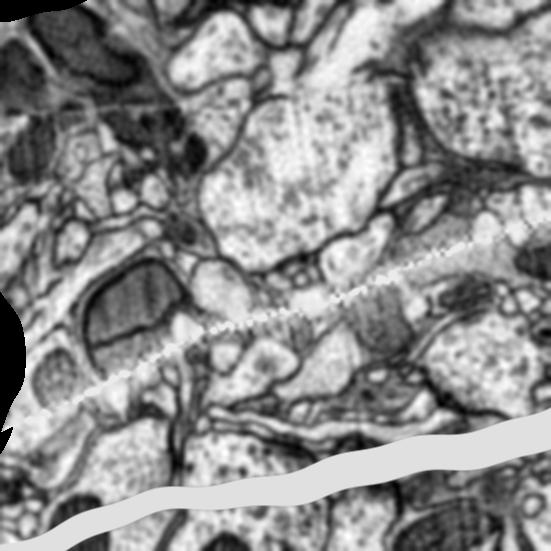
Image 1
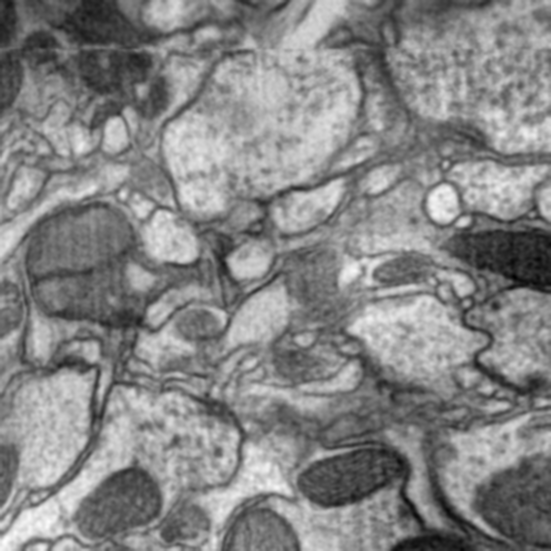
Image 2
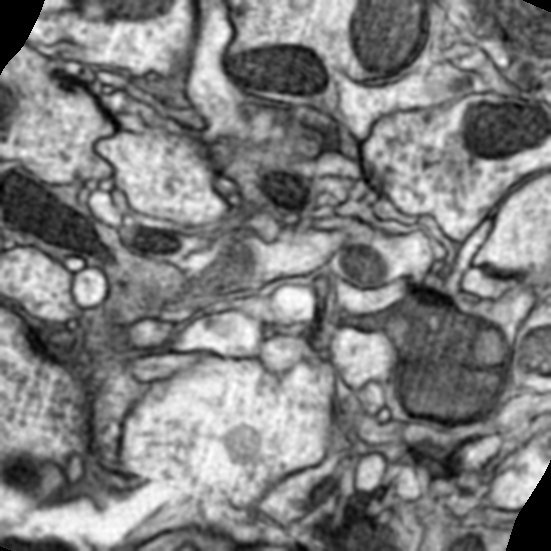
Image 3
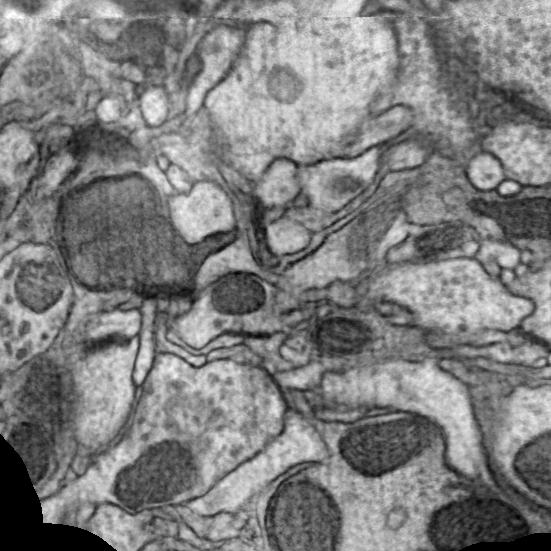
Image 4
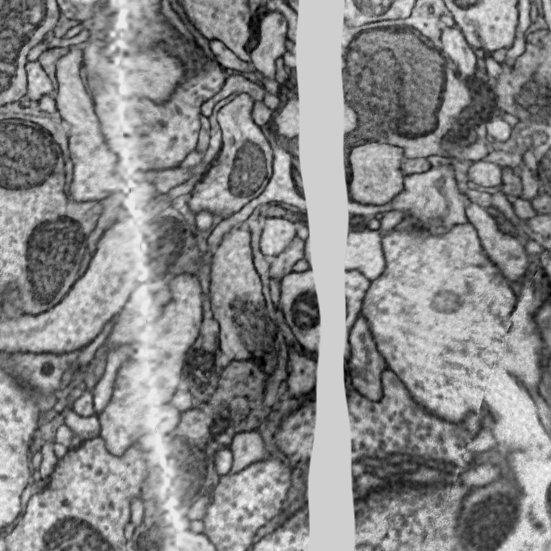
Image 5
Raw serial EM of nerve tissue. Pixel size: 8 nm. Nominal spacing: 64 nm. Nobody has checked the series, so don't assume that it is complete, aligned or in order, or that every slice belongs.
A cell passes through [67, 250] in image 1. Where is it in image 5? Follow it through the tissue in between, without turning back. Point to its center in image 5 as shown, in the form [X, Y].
[461, 54]

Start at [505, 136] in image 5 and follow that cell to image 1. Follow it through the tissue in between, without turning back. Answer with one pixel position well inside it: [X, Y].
[124, 200]

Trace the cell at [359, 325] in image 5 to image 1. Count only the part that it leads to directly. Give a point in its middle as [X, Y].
[411, 181]

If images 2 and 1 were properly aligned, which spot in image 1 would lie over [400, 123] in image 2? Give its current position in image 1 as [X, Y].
[435, 156]

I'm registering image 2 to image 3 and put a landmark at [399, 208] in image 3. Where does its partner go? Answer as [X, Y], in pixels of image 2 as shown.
[184, 392]

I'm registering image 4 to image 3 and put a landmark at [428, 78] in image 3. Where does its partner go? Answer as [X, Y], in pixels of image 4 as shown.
[249, 493]

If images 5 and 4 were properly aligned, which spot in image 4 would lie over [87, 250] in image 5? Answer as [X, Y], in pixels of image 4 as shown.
[360, 416]

